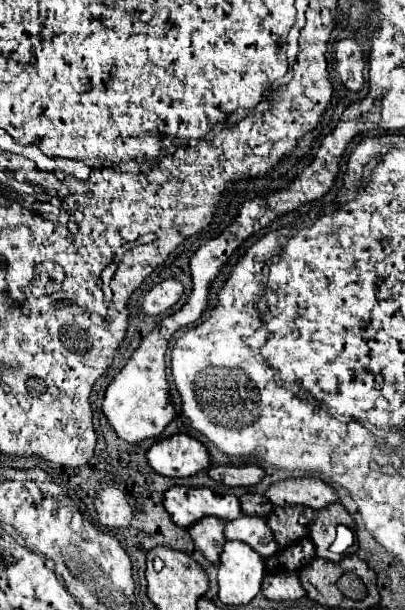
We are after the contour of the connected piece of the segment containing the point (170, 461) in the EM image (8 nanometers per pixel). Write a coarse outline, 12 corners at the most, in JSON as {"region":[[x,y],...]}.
{"region":[[176,433],[156,441],[148,465],[168,477],[210,467],[206,447]]}

